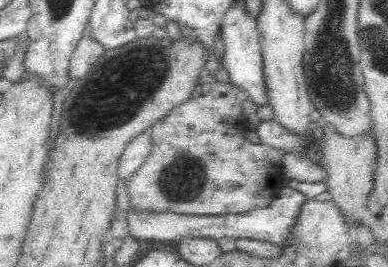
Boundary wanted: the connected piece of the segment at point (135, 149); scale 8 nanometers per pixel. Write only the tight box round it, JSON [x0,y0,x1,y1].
[117,130,150,182]

